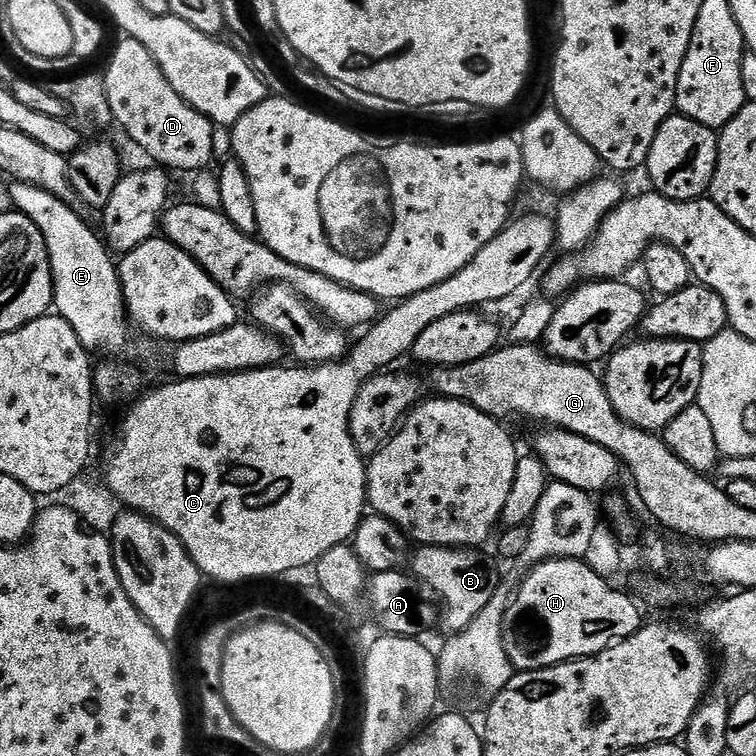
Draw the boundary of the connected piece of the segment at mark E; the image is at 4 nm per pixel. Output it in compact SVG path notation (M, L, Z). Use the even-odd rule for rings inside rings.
M13 183L10 191L12 208L30 218L46 242L52 267L54 308L62 319L70 322L70 330L78 334L78 342L82 342L89 353L101 352L104 358L125 356L144 368L158 367L164 360L164 352L160 349L163 347L152 338L136 340L137 333L124 306L124 291L120 289L117 261L107 243L98 235L97 229L95 232L75 212L77 209L73 205L62 202L38 186Z

